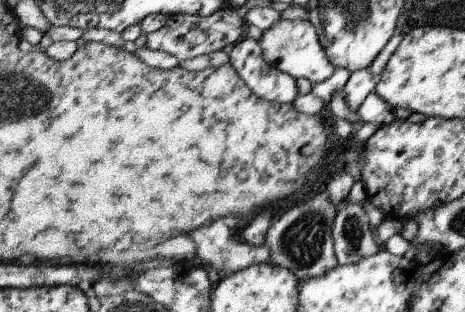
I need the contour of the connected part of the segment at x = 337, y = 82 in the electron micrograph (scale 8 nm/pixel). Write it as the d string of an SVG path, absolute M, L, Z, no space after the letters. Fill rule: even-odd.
M334 69L334 73L330 75L330 79L322 81L322 83L316 83L312 85L312 95L318 97L322 103L324 103L324 111L322 111L322 117L326 119L326 125L330 127L332 133L336 133L340 139L352 139L352 125L346 121L346 119L340 119L340 117L334 117L328 107L330 107L330 101L332 97L336 95L336 91L340 93L344 89L344 85L348 83L348 77L350 77L350 71L344 71L344 69Z

